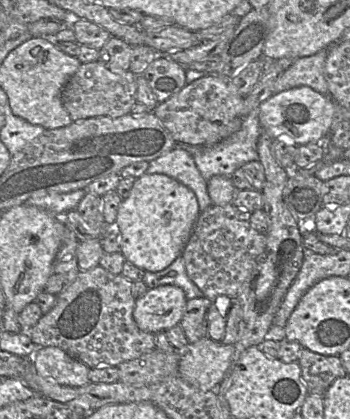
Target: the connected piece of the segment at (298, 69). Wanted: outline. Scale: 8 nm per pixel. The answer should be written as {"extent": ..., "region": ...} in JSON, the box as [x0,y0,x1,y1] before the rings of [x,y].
{"extent":[273,48,330,96],"region":[[[324,48],[309,57],[295,59],[293,64],[276,79],[273,94],[308,86],[325,96],[330,96],[324,77],[324,65],[328,51],[329,48]]]}

